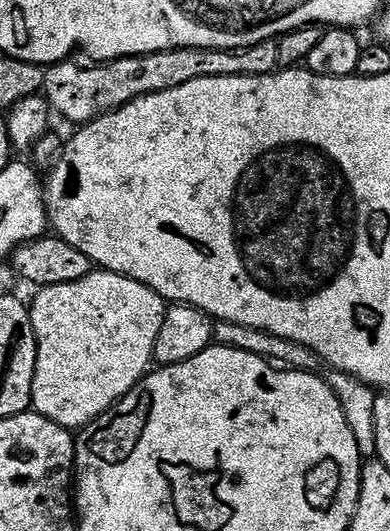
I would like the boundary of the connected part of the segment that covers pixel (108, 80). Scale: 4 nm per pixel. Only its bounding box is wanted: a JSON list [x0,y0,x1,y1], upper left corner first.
[43,48,246,122]

